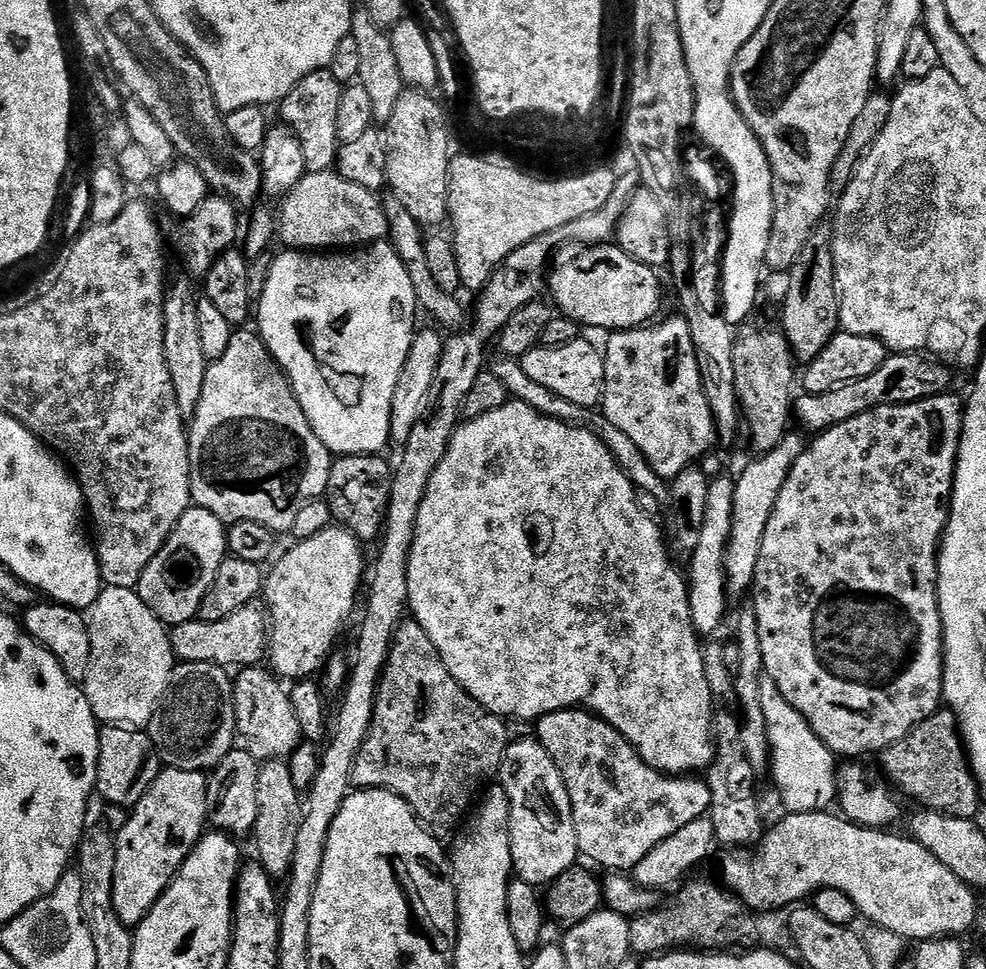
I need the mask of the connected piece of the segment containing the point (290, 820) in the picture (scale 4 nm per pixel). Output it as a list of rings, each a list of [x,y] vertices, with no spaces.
[[[266,760],[258,774],[258,818],[250,833],[256,839],[256,856],[260,867],[273,878],[287,877],[294,862],[294,845],[298,838],[298,826],[302,826],[305,801],[294,786],[290,770],[284,760]]]

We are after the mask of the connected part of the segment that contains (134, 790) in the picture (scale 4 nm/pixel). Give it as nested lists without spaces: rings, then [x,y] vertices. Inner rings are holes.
[[[104,726],[100,728],[98,746],[98,770],[96,771],[96,792],[108,806],[131,810],[146,794],[162,771],[160,756],[147,731],[131,726]]]

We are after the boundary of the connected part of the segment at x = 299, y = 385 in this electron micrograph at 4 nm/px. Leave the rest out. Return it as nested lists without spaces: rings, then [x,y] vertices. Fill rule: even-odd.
[[[377,242],[359,250],[336,250],[331,254],[313,254],[308,250],[284,250],[277,255],[266,278],[265,292],[258,301],[258,331],[264,337],[277,364],[284,369],[284,375],[292,383],[298,402],[318,438],[328,447],[328,451],[341,456],[375,456],[383,453],[384,447],[390,444],[390,410],[394,402],[394,386],[398,386],[398,374],[402,374],[402,366],[406,366],[406,354],[410,354],[412,338],[418,331],[416,312],[418,305],[414,286],[410,283],[410,274],[406,274],[406,266],[402,266],[402,258],[392,248],[391,243]]]

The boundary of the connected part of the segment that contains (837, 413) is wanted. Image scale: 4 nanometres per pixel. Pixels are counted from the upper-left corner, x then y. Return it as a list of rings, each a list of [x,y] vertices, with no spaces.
[[[892,354],[886,362],[882,362],[882,366],[878,366],[878,370],[874,370],[874,374],[866,378],[846,382],[826,394],[804,392],[797,395],[794,400],[794,420],[805,428],[805,433],[819,434],[884,404],[909,404],[931,396],[943,396],[951,389],[948,387],[952,384],[952,375],[954,372],[949,365],[927,355]]]

